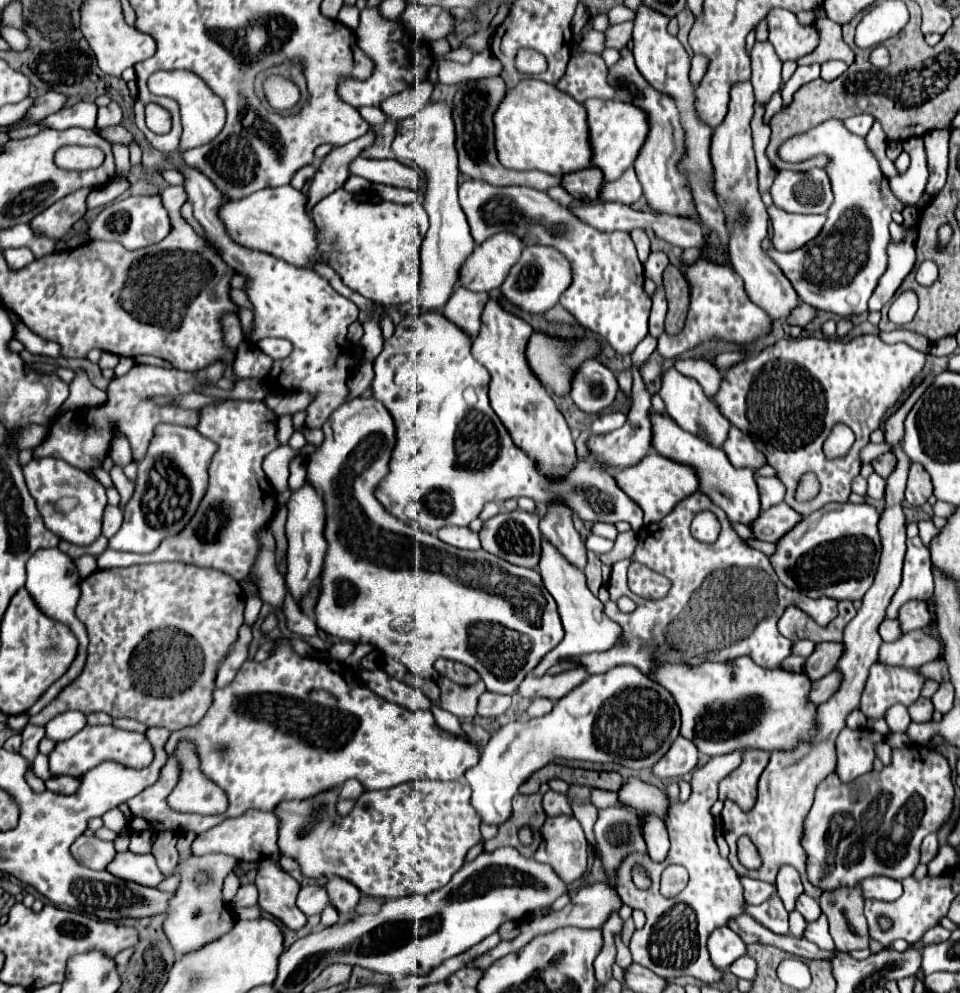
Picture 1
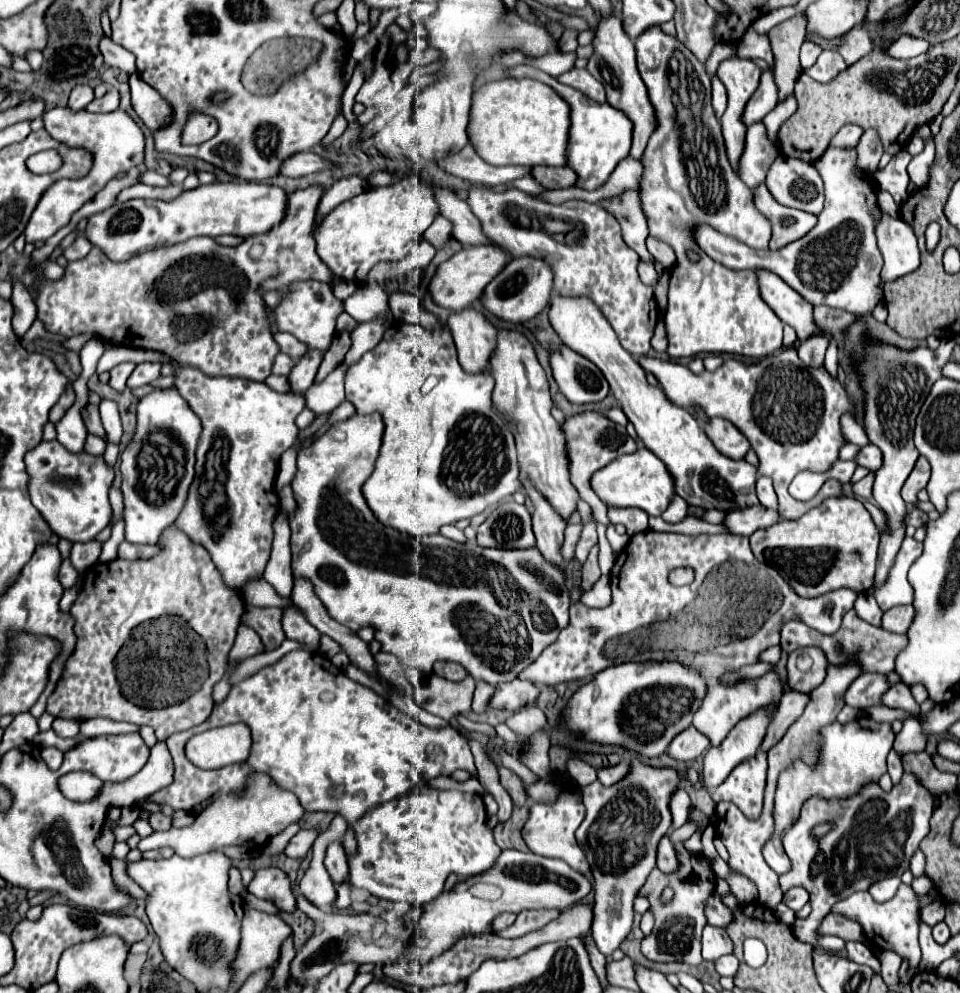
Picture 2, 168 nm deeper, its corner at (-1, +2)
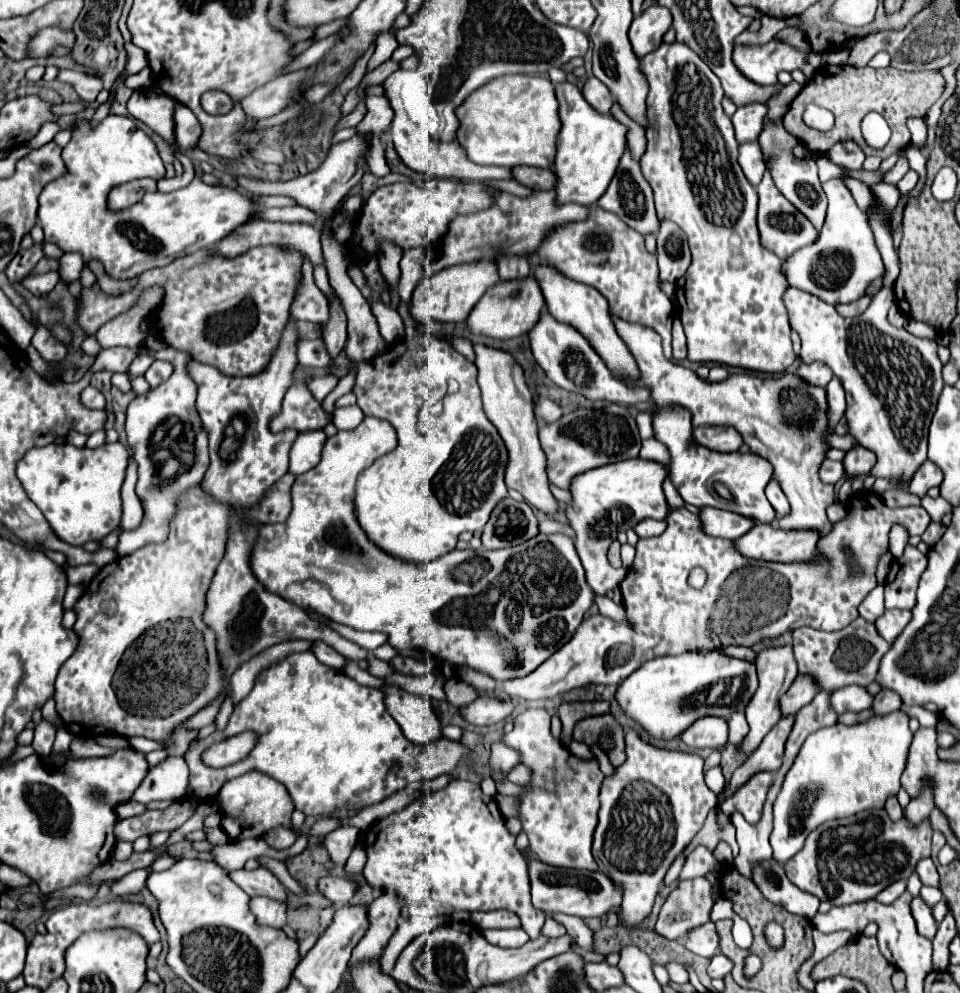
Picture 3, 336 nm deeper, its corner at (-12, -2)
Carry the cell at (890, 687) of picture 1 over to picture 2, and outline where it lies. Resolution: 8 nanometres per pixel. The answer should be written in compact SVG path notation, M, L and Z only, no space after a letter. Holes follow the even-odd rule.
M863 673L859 675L849 691L845 693L845 703L857 709L869 709L875 705L883 705L883 695L891 687L887 675L881 673Z

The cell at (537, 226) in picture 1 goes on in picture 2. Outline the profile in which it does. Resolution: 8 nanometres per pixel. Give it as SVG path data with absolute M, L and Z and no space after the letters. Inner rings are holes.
M471 187L467 205L471 207L473 215L481 221L483 235L489 237L493 243L505 247L511 257L521 255L533 255L539 259L549 261L549 265L555 271L555 293L561 297L587 297L591 299L603 317L609 321L613 331L619 337L619 343L623 349L627 349L635 359L643 357L649 351L649 339L653 337L653 329L657 325L657 303L653 297L653 287L647 287L641 283L637 267L639 267L639 255L623 241L621 237L621 225L613 215L609 215L601 205L593 205L587 201L571 199L565 203L549 203L541 197L533 197L529 193L523 193L515 187L497 193L489 191L487 187Z

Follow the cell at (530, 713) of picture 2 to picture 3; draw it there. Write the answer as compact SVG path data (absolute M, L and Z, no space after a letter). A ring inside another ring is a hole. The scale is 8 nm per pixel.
M526 709L514 719L514 729L502 737L502 743L520 753L520 763L526 765L532 773L530 791L518 795L518 819L522 829L530 839L530 851L546 865L564 867L564 869L588 869L596 871L596 861L592 857L592 833L598 823L598 793L604 779L596 759L580 759L572 755L560 739L550 733L550 715L546 709Z

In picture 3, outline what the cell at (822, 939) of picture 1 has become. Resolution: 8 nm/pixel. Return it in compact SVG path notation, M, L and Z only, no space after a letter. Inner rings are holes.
M884 809L876 811L862 811L846 819L834 819L828 823L822 823L816 827L804 847L786 863L788 879L802 891L816 895L820 901L830 901L832 905L850 905L858 901L874 899L882 889L886 889L896 879L908 879L914 871L914 865L930 857L930 841L932 841L932 829L928 819L920 825L908 825L906 819L900 819L898 823L892 823L888 813Z

